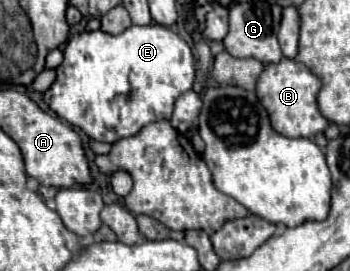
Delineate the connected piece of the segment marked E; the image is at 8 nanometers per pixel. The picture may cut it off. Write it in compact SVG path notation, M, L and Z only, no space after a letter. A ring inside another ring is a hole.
M161 24L131 26L111 36L101 30L71 36L65 46L65 60L57 68L57 80L45 92L45 102L71 126L81 128L99 142L117 142L121 116L127 110L151 112L155 120L169 120L175 100L193 88L195 56L191 46L173 30Z

